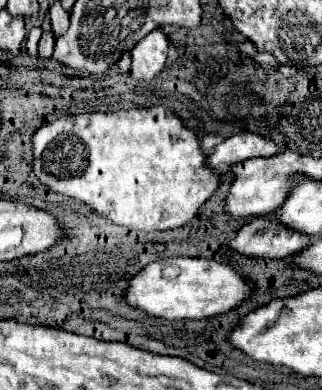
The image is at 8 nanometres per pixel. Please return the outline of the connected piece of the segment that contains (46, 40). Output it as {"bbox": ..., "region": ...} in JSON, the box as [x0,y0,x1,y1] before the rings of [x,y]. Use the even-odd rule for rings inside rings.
{"bbox":[39,30,55,58],"region":[[[49,30],[49,32],[45,32],[45,34],[41,36],[41,40],[39,40],[39,56],[41,56],[41,58],[51,58],[51,54],[53,54],[53,44],[55,44],[55,36],[53,36],[53,32]]]}

